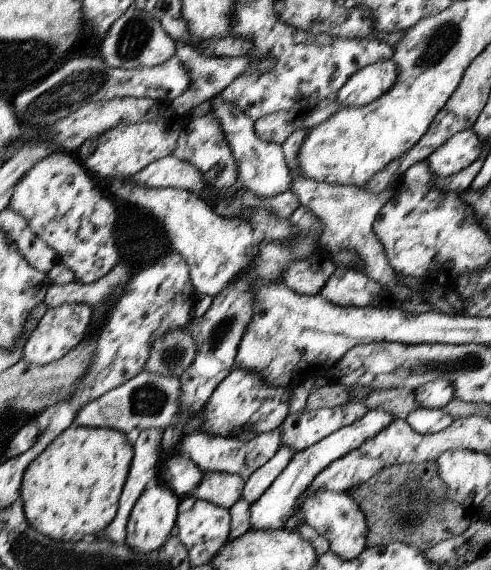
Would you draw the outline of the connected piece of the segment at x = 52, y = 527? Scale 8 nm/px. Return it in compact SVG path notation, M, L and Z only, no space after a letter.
M70 425L26 467L21 499L29 525L55 541L78 542L86 535L102 534L116 516L133 452L133 444L121 430Z

